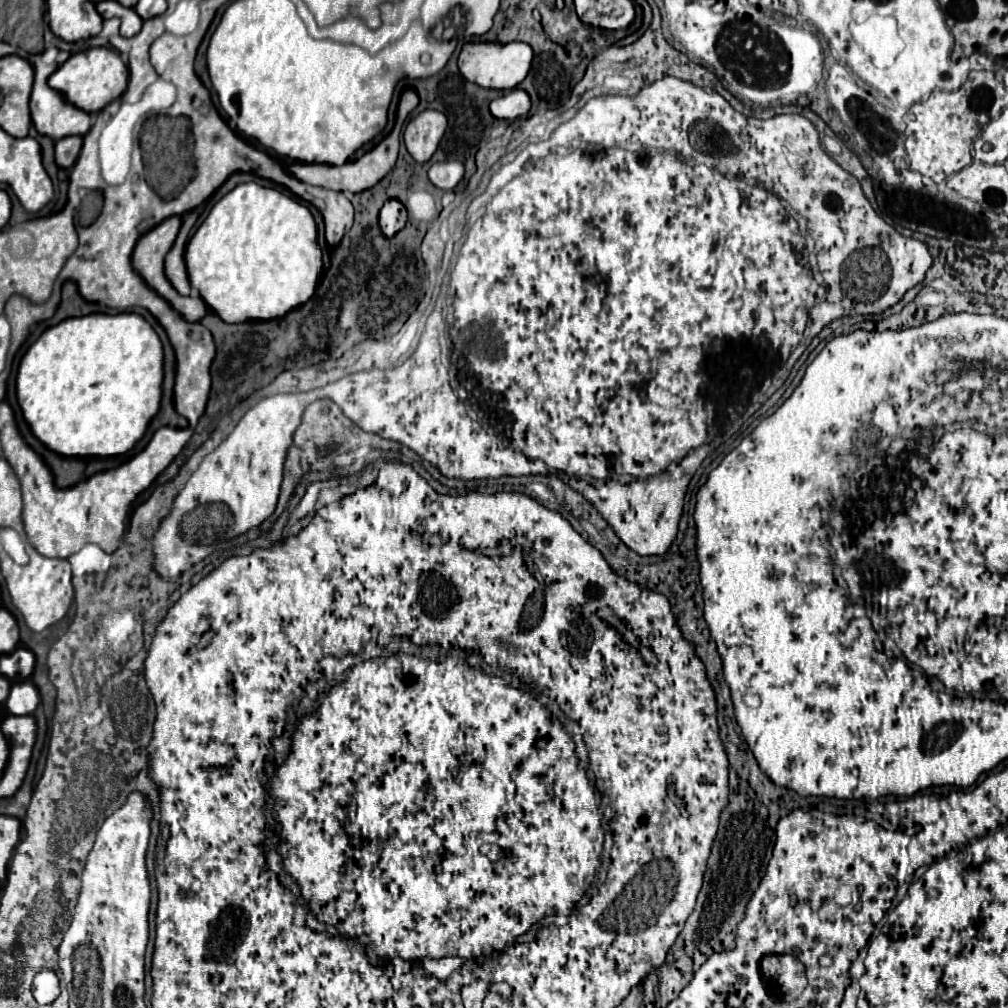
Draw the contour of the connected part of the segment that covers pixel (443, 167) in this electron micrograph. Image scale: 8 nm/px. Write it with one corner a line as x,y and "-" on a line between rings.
446,159
430,167
430,181
444,191
452,191
464,179
464,163
457,159

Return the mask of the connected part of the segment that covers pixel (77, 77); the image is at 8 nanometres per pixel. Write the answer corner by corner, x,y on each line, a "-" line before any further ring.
92,47
88,51
72,55
64,65
58,67
58,71
50,77
48,83
52,89
60,91
72,105
92,113
120,99
120,95
126,91
128,85
128,67
118,51
110,47

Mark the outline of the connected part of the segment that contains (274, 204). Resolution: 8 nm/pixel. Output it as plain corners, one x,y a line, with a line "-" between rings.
242,183
236,185
228,195
224,195
210,211
210,215
206,217
206,221
200,225
200,229
192,235
188,247
186,247
186,267
188,267
188,277
192,287
198,287
200,297
206,301
206,305
210,309
214,309
218,313
220,319
224,319
226,323
244,323
250,319
262,319
262,321
272,321
272,319
282,319
288,311
292,311
294,307
306,303
312,295
314,289
318,285
320,273
322,273
322,249
318,245
318,229
316,229
316,221
310,213
310,209
302,203
298,203
294,197
284,195
278,189
272,187
262,187
258,183

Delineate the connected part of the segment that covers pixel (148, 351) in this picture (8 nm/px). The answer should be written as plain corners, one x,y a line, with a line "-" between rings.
92,313
46,329
24,355
16,397
32,433
68,457
110,457
130,451
160,409
164,351
158,333
136,313

